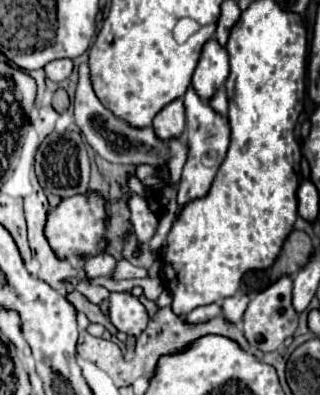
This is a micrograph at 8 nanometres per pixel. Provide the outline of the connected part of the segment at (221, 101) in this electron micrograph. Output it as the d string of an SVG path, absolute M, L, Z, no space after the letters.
M221 87L221 89L217 89L217 93L215 93L215 97L213 97L213 101L209 101L209 105L217 111L217 113L221 113L221 115L227 115L228 112L228 97L225 90L225 87Z

